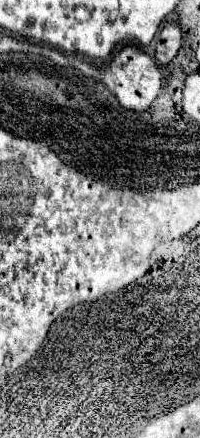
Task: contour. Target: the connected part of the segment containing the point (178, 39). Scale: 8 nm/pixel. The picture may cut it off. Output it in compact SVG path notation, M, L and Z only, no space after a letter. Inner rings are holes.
M168 22L160 36L158 36L158 44L156 44L156 60L162 66L168 66L172 62L172 58L178 54L182 46L182 34L180 34L180 24L178 22Z

